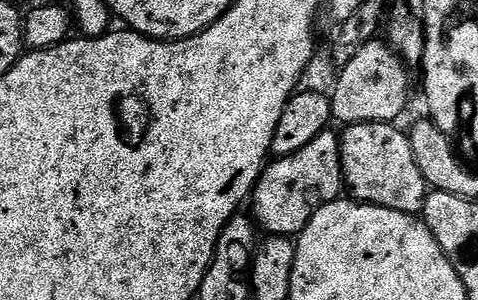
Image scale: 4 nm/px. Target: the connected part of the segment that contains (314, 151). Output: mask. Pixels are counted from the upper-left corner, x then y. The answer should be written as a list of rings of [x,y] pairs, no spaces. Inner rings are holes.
[[[328,130],[317,134],[305,150],[272,159],[264,167],[253,193],[253,216],[262,231],[264,228],[271,236],[298,237],[323,204],[332,204],[344,195],[343,150],[340,137],[336,133],[334,136],[333,132]]]

